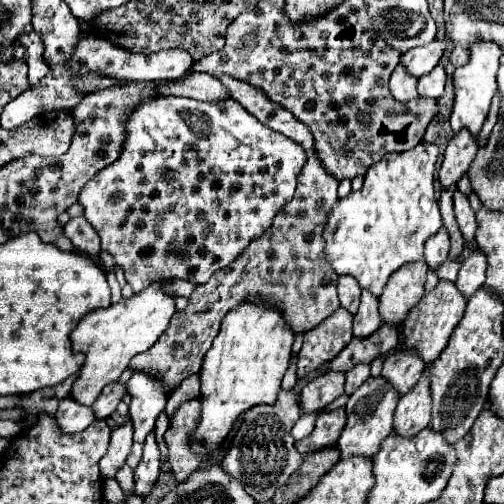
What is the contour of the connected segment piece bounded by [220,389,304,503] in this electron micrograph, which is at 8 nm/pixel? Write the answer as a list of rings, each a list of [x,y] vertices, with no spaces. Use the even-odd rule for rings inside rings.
[[[280,389],[276,403],[272,405],[254,405],[252,409],[240,415],[240,423],[234,439],[228,445],[228,451],[222,459],[222,469],[236,477],[248,493],[260,503],[270,501],[280,485],[300,467],[302,455],[296,451],[296,443],[290,435],[294,423],[304,415],[300,409],[300,395],[294,389]]]

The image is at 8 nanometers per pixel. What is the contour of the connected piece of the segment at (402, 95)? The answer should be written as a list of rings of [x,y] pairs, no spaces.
[[[398,65],[390,77],[390,91],[392,91],[392,97],[400,103],[406,103],[410,99],[416,99],[418,97],[418,91],[416,91],[416,77],[408,75],[404,71],[402,65]]]

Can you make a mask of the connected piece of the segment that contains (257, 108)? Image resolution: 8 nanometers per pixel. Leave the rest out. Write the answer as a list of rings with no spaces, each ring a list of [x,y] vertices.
[[[228,75],[218,79],[248,113],[258,117],[258,121],[302,145],[312,165],[304,165],[294,197],[280,209],[280,213],[276,213],[268,231],[252,239],[248,249],[244,249],[228,269],[210,277],[208,283],[198,285],[190,297],[190,305],[172,317],[170,327],[160,335],[156,345],[130,361],[130,367],[136,371],[162,375],[168,393],[172,393],[184,377],[200,369],[204,353],[212,347],[212,341],[220,331],[222,317],[240,301],[262,299],[268,305],[278,305],[284,309],[286,321],[296,333],[316,327],[340,307],[336,295],[338,275],[332,273],[332,265],[324,261],[324,221],[328,221],[328,213],[338,201],[338,181],[328,175],[324,165],[320,165],[312,145],[312,131],[302,121],[296,121],[296,117],[282,105],[274,105],[274,101],[258,101],[258,89],[254,85],[236,81]]]

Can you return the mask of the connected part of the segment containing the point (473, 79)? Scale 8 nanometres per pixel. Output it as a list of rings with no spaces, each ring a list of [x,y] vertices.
[[[494,41],[476,43],[470,49],[468,63],[454,71],[454,75],[452,75],[454,105],[452,105],[452,115],[450,115],[450,125],[452,125],[454,133],[460,131],[462,127],[466,127],[472,135],[478,135],[478,131],[480,131],[480,127],[482,127],[482,123],[490,111],[492,97],[498,93],[496,73],[500,67],[500,57],[502,57],[502,49]]]

